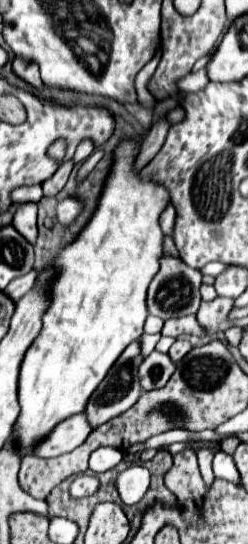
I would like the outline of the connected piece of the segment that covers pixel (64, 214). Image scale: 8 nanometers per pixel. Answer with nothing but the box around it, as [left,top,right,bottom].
[57,199,81,227]

